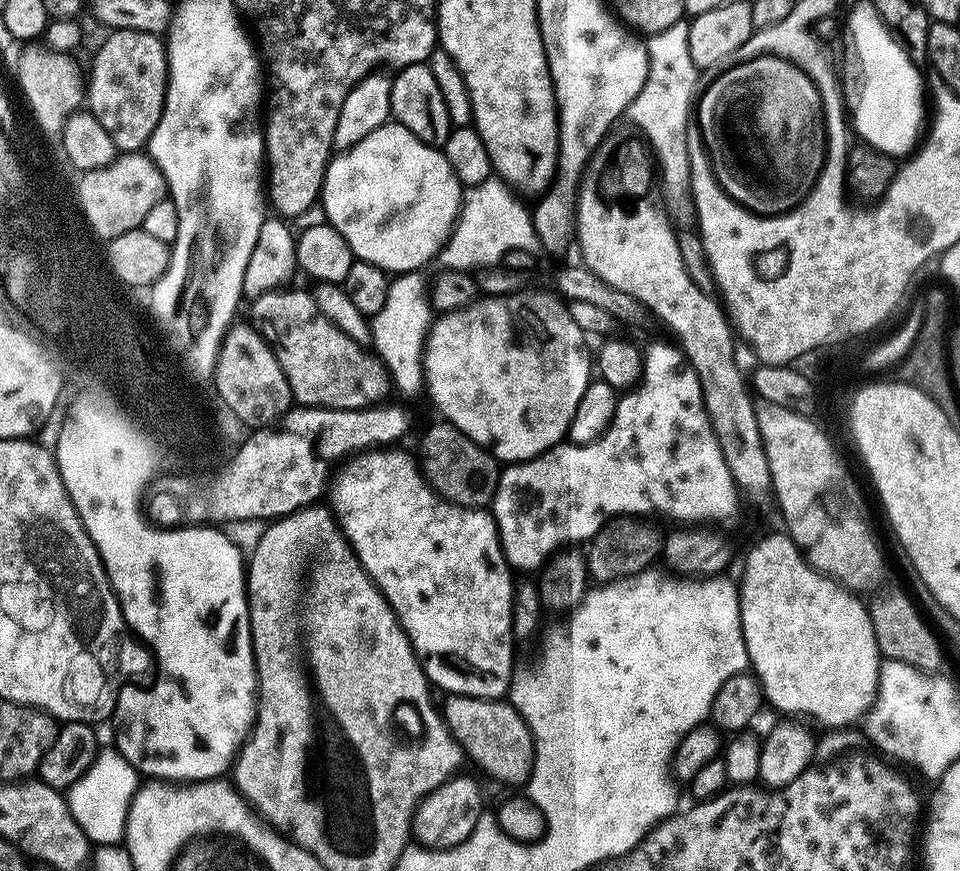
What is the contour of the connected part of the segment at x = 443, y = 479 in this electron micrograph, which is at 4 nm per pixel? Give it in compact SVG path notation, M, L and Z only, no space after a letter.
M447 422L439 423L425 434L418 451L425 479L449 504L477 510L487 509L496 496L501 465L489 449L474 443L470 437L462 434L462 430Z

